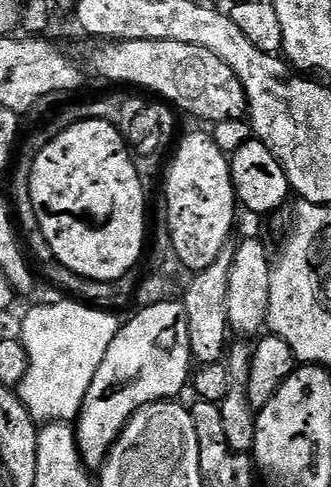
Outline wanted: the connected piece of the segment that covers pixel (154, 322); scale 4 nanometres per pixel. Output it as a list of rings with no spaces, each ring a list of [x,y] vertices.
[[[180,301],[156,303],[154,307],[136,311],[128,322],[125,320],[120,330],[116,332],[114,343],[110,343],[110,351],[106,351],[106,359],[102,359],[102,367],[98,367],[98,375],[94,375],[94,383],[90,385],[84,405],[80,408],[80,416],[74,422],[76,442],[80,447],[80,454],[84,456],[84,464],[89,470],[99,470],[108,460],[108,452],[116,444],[133,413],[137,413],[142,407],[153,405],[156,401],[179,398],[184,384],[187,381],[189,384],[193,369],[188,320]]]

